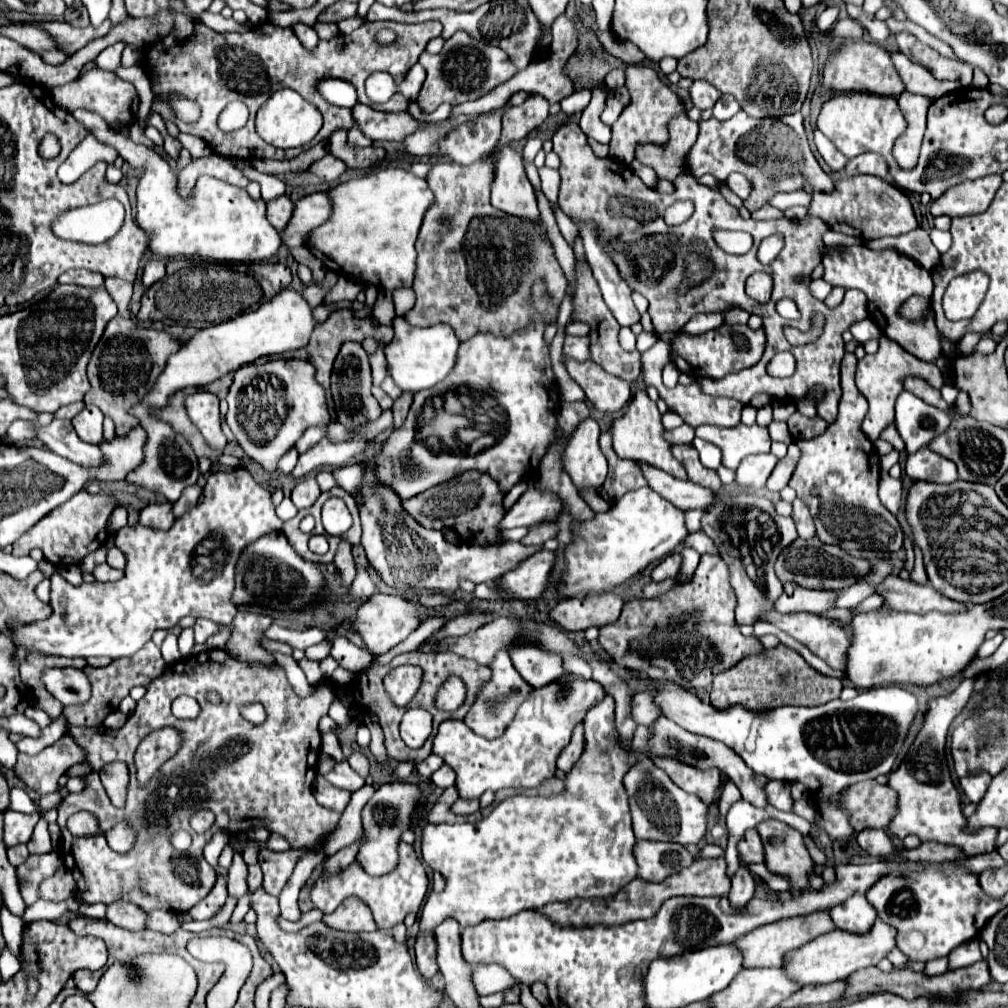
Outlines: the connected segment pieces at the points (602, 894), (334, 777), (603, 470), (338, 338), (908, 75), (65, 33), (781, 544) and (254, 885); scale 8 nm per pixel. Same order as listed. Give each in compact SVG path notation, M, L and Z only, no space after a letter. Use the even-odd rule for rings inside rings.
M607 695L607 697L603 699L603 703L595 705L595 707L587 713L583 725L585 725L585 749L583 749L583 755L579 757L579 761L573 765L573 769L565 773L565 789L563 789L561 793L555 793L555 795L551 795L551 797L525 797L525 795L515 795L515 797L509 797L509 799L501 801L499 805L495 805L493 811L491 811L487 817L483 817L481 821L475 821L475 823L461 823L461 825L459 825L459 823L453 823L453 825L449 825L449 823L439 823L439 825L425 825L425 827L423 827L423 837L421 837L421 855L423 855L423 861L425 861L431 869L439 871L439 873L445 877L447 883L445 883L445 889L443 889L441 893L435 893L435 891L429 893L429 897L427 897L425 905L423 905L423 911L421 911L421 921L419 921L421 929L435 929L437 925L441 925L441 923L443 923L445 919L449 919L449 917L455 919L455 921L461 925L461 929L465 929L465 927L475 927L475 925L479 925L479 923L485 921L485 919L511 917L511 915L515 915L515 913L519 913L519 911L523 911L523 909L541 909L541 907L545 907L545 905L549 905L549 903L555 903L555 901L571 901L571 899L575 899L575 897L579 897L579 899L595 899L595 897L597 897L597 899L607 899L607 897L615 897L631 879L637 877L637 871L639 871L639 865L637 865L635 855L633 855L635 845L633 845L631 811L629 811L629 797L627 797L627 791L625 791L625 785L623 785L623 777L625 777L625 773L627 773L631 767L635 767L635 765L639 763L641 757L651 759L659 769L663 769L663 771L671 777L671 781L673 781L677 787L681 787L681 789L687 791L687 793L699 795L699 799L703 799L703 803L711 805L711 803L715 801L715 791L717 791L719 785L721 785L721 771L719 771L719 769L701 771L701 769L695 769L695 767L691 767L691 765L687 765L687 763L683 763L683 761L679 761L679 759L675 759L675 757L671 757L671 755L653 755L653 753L649 751L649 741L653 739L653 731L651 731L651 735L633 735L631 749L625 751L625 747L623 747L621 741L619 741L619 733L617 733L617 729L615 729L615 703L613 703L611 695Z
M347 761L337 763L335 769L325 775L325 779L327 779L329 783L333 783L335 787L347 789L347 791L357 791L357 789L361 789L361 787L365 785L365 779L359 777L359 775L349 767Z
M569 441L565 445L563 461L575 487L603 485L607 475L607 459L597 441Z
M335 311L335 315L331 315L331 319L327 319L325 323L319 323L319 327L315 329L315 335L311 335L311 341L303 349L297 349L293 353L285 353L285 359L305 359L305 361L311 361L313 367L315 367L315 379L317 379L317 383L323 385L325 389L329 389L329 377L331 377L333 361L335 361L341 345L345 341L361 343L365 337L379 339L381 337L379 327L373 327L367 317L365 319L355 319L351 315L351 311Z
M903 53L891 55L891 61L893 61L893 65L895 65L895 69L897 69L897 73L909 93L919 93L929 99L939 99L959 87L959 83L935 79L929 71L911 63Z
M61 19L59 21L41 21L41 23L31 23L31 25L37 25L37 27L49 31L63 45L63 51L67 51L69 55L71 55L71 51L79 51L87 43L91 43L99 37L105 37L109 33L109 29L113 27L111 21L105 21L99 29L93 29L93 25L79 29L79 27L71 27L69 23L65 23Z
M741 493L723 499L719 507L711 507L703 515L703 531L723 547L723 559L731 571L731 585L737 593L735 619L739 625L753 625L765 611L773 611L773 603L783 593L783 583L775 575L779 553L789 547L799 535L791 517L777 515L773 503L765 497Z
M249 865L247 885L249 885L249 891L255 891L261 887L261 867L259 865Z

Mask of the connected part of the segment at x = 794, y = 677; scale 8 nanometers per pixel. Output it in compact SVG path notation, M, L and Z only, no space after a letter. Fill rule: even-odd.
M777 645L765 651L763 655L751 655L731 671L717 675L711 687L711 703L719 709L743 703L743 707L751 707L751 711L761 711L761 709L767 711L783 703L789 703L791 699L797 699L797 705L815 707L837 699L841 689L843 685L839 679L815 671L797 651L785 645Z

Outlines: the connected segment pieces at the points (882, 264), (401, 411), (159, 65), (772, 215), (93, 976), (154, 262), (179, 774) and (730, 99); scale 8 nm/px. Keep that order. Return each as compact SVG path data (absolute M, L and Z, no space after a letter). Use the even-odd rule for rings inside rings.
M853 245L845 251L829 251L823 255L823 267L825 275L823 279L833 287L845 287L845 289L861 289L869 299L869 319L893 341L897 341L905 351L915 355L921 361L935 361L941 355L941 341L939 331L933 321L933 311L925 317L921 323L905 321L897 315L897 309L901 303L905 303L911 295L925 295L931 297L933 291L933 279L927 269L923 269L919 263L915 263L911 257L893 251L873 251L865 245Z
M403 391L401 393L401 397L395 401L395 405L393 405L393 419L395 419L395 427L401 427L403 423L405 423L405 417L407 417L407 413L409 413L409 407L411 407L411 403L413 403L413 391Z
M195 19L195 27L191 27L191 35L187 39L175 39L175 45L167 49L169 39L165 37L163 41L157 41L155 45L155 55L151 53L149 47L145 47L145 65L147 73L151 69L159 69L159 85L153 89L155 101L153 101L153 111L161 113L161 117L171 119L177 123L177 127L183 133L191 133L195 137L201 137L203 141L209 143L213 153L231 157L231 159L285 159L283 149L275 149L269 143L261 139L261 135L255 129L255 113L257 109L275 93L285 87L295 89L299 95L303 95L307 101L315 103L325 119L319 135L313 139L313 145L303 145L301 151L307 151L309 147L315 147L317 143L329 139L337 129L351 131L355 125L355 119L351 111L343 107L335 107L327 103L321 93L317 91L317 83L321 79L343 79L353 83L359 89L365 89L365 79L373 71L387 71L395 83L399 85L409 67L415 65L419 55L425 49L425 43L433 37L441 35L441 23L439 21L427 21L421 25L401 25L401 23L385 23L385 21L375 21L375 23L363 23L359 29L355 29L349 35L337 35L329 41L319 41L315 49L305 49L301 41L295 37L291 27L275 27L269 21L261 23L259 27L251 27L245 33L217 33L209 27L205 27L201 21ZM381 27L399 27L399 39L389 45L381 47L375 43L375 31ZM169 95L181 95L185 99L197 101L201 111L205 111L205 119L185 123L181 121L175 111L171 109ZM233 99L243 101L249 107L249 121L245 127L237 131L221 131L217 125L217 117L223 111L221 107L227 107Z
M765 205L763 209L755 211L751 217L753 217L753 219L783 219L783 217L785 217L785 213L783 213L781 209L773 209L773 207Z
M81 969L81 971L75 973L73 979L75 979L75 985L77 985L83 993L93 993L101 975L103 975L103 969L101 969L101 971L87 971L87 969Z
M151 255L145 263L145 269L143 269L143 287L147 289L155 281L159 281L163 275L165 275L165 259Z
M207 651L207 657L193 657L193 659L185 659L175 665L169 665L169 669L159 679L155 679L155 683L149 683L145 697L141 701L137 701L137 709L127 717L127 721L121 729L109 729L105 725L77 727L77 725L67 723L67 735L73 737L75 743L85 751L85 763L89 763L93 767L93 771L83 777L85 789L81 793L67 795L59 805L59 817L57 817L61 835L63 835L61 853L63 853L65 867L73 873L73 877L77 881L77 897L83 899L83 903L113 903L117 899L123 899L123 901L131 901L131 903L135 901L145 911L165 909L165 911L183 913L183 911L189 911L191 907L195 907L201 899L205 899L217 881L215 869L203 859L203 847L215 831L239 831L241 833L241 831L247 831L257 825L267 825L269 831L281 833L291 843L293 849L299 849L305 843L323 841L329 833L333 833L341 819L341 813L321 807L313 797L317 749L313 749L311 743L321 743L319 719L329 713L331 703L339 695L335 691L335 685L329 679L319 679L311 687L313 687L311 695L299 697L293 691L287 675L285 675L285 669L281 665L277 665L277 663L271 663L271 665L243 663L221 651ZM255 671L263 675L259 681L251 681ZM207 691L217 691L221 695L221 705L209 705L205 701ZM179 695L191 695L195 699L201 699L201 713L197 719L175 719L173 717L171 703ZM249 701L261 701L265 705L265 709L267 709L265 723L253 725L239 715L239 707ZM167 725L173 725L181 731L183 751L175 759L171 759L171 763L165 763L161 767L161 771L157 771L157 775L151 779L151 783L147 783L145 789L139 789L139 787L135 787L135 765L133 765L135 745L139 745L141 739L147 733L151 733L153 729L167 727ZM111 761L123 761L129 767L131 781L129 781L129 789L127 789L125 809L117 809L111 805L107 791L99 779L99 767L103 767ZM97 797L101 799L99 805L93 801ZM197 807L211 807L211 811L215 813L215 823L203 835L197 835L189 827L189 817L191 817L193 809L197 809ZM71 811L91 811L99 821L99 833L93 837L71 835L71 831L67 829L67 819L71 817ZM125 817L135 821L139 835L137 835L135 847L129 853L121 855L121 853L115 853L107 845L103 833ZM175 829L185 829L193 835L193 845L183 853L175 851L169 845L169 837Z
M723 95L713 107L713 117L719 119L719 121L725 121L725 119L733 117L739 109L741 107L739 107L739 103L737 103L737 99L733 95Z

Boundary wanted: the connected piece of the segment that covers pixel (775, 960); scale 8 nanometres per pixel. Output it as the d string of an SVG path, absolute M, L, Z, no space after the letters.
M819 911L815 915L803 915L795 919L781 919L763 927L757 927L751 931L751 935L745 935L743 939L737 939L739 947L743 947L743 957L745 963L743 967L783 967L785 965L785 955L789 951L795 951L809 943L811 939L817 939L829 931L835 931L835 923L829 919L827 911Z

